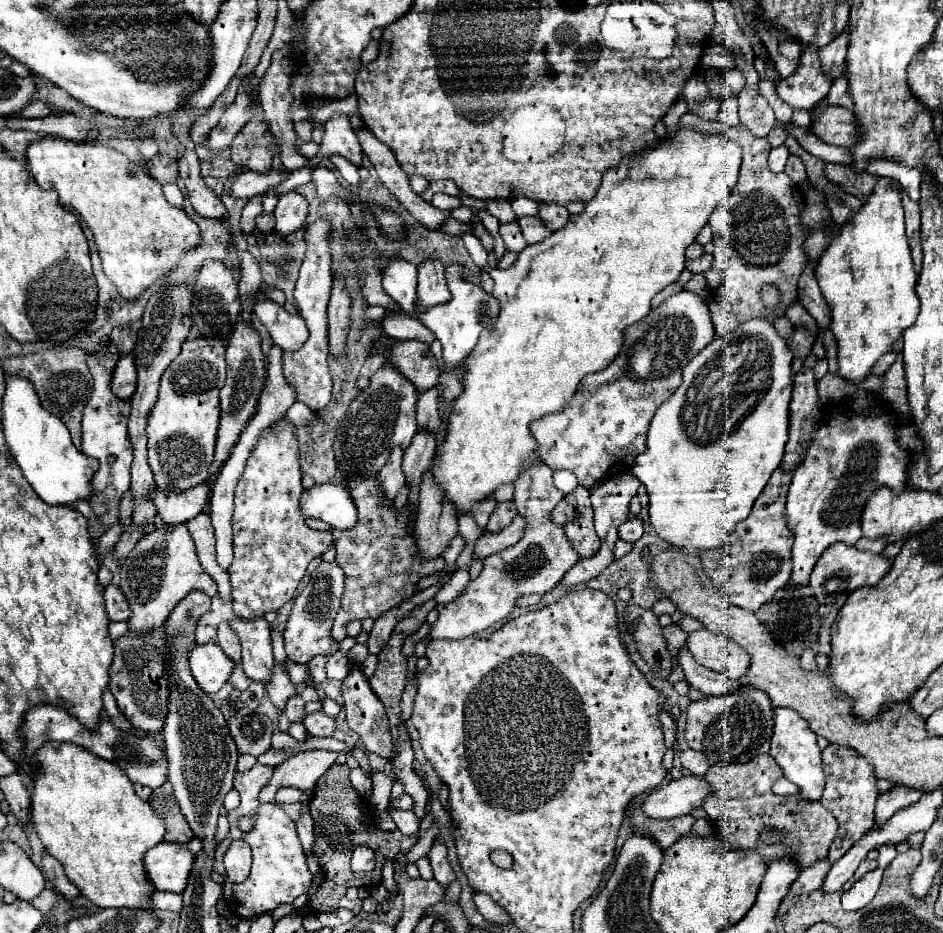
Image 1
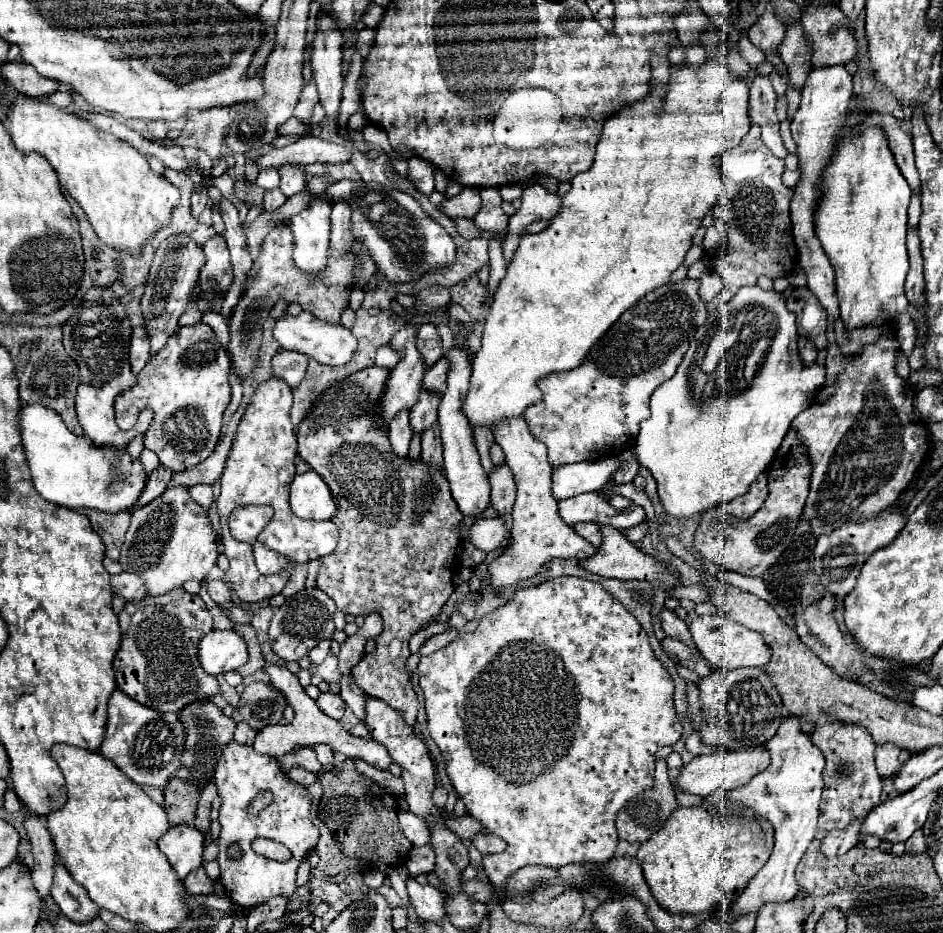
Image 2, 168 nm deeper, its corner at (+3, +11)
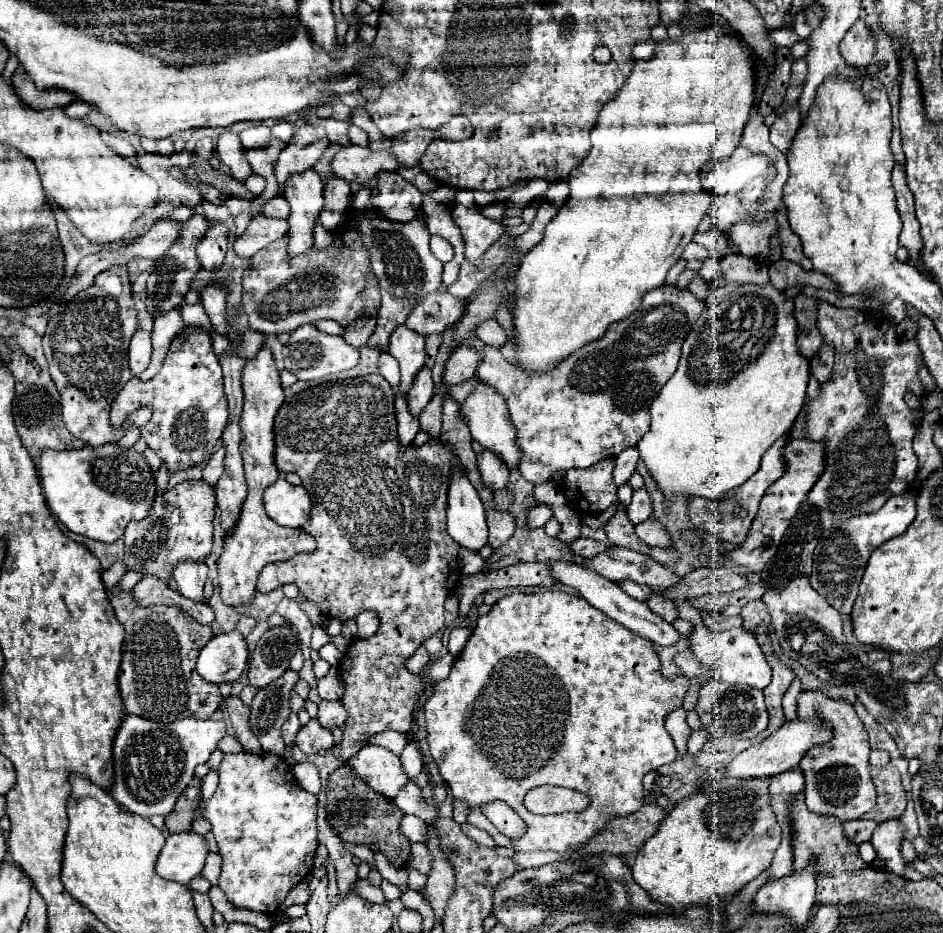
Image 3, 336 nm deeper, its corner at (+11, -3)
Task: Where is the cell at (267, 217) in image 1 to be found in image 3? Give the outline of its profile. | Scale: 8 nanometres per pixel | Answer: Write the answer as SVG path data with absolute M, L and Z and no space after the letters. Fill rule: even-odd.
M274 196L268 200L268 204L264 204L264 212L268 216L276 216L276 218L288 218L290 206L286 206L286 198L282 196ZM270 210L270 212L268 212Z

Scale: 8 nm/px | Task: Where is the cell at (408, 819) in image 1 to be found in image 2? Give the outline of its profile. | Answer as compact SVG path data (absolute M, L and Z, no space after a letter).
M400 812L398 814L400 820L400 828L406 834L406 838L414 844L414 846L426 846L430 844L430 832L428 826L422 818L414 816L412 812Z

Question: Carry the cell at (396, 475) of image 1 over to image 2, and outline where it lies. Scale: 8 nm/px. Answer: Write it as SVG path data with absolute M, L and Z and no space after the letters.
M402 410L398 412L398 416L394 416L394 420L390 422L390 442L392 448L398 456L406 456L408 454L408 446L410 446L410 438L412 438L412 428L410 428L410 418L408 418L410 410Z

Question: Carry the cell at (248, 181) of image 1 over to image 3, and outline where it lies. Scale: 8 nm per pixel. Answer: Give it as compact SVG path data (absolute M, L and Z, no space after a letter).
M348 144L336 152L336 156L330 160L330 170L334 176L344 178L348 182L366 184L368 180L376 178L380 170L394 172L398 168L398 162L388 152L370 152L368 148Z

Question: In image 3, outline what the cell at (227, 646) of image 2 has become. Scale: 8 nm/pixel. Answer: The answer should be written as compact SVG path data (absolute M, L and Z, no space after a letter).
M238 632L214 636L198 656L198 674L212 682L236 682L248 664L248 646Z

